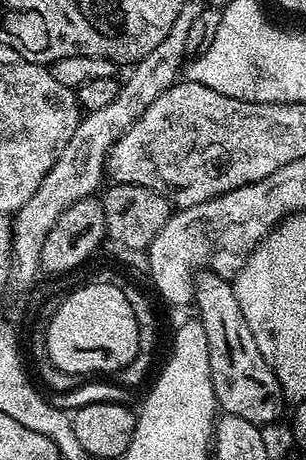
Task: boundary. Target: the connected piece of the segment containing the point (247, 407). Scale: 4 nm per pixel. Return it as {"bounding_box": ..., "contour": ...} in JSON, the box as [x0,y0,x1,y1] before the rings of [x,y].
{"bounding_box":[192,272,282,427],"contour":[[[198,272],[193,284],[192,304],[197,305],[195,317],[207,335],[211,379],[220,412],[239,415],[239,419],[247,419],[247,423],[258,427],[282,420],[281,384],[263,359],[255,335],[251,335],[251,327],[247,327],[247,319],[243,319],[243,307],[239,307],[236,288],[218,274]]]}

